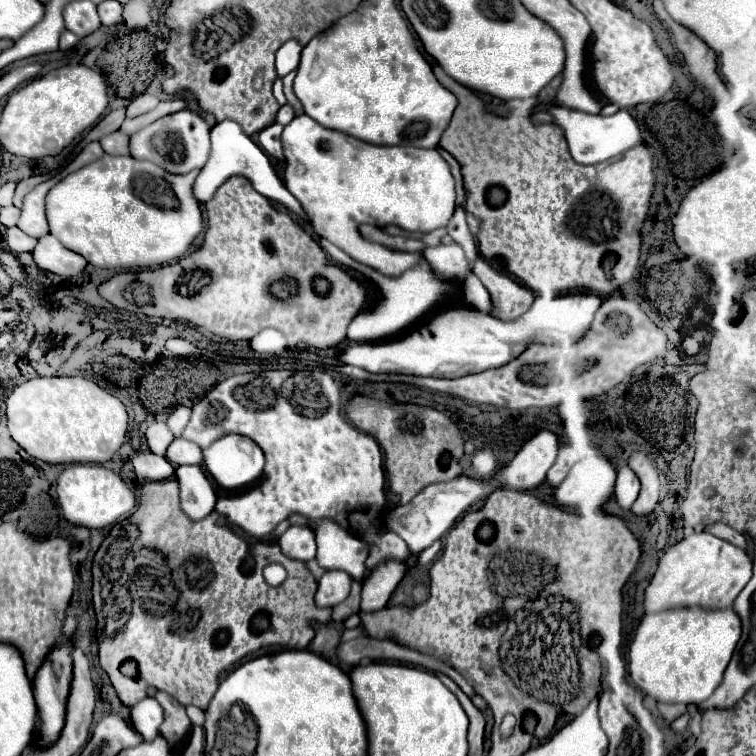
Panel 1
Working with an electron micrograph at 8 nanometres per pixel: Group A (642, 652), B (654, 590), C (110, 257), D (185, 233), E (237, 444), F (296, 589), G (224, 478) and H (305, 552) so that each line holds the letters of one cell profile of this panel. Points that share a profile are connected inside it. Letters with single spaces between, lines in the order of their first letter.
A
B
C D
E G
F
H

